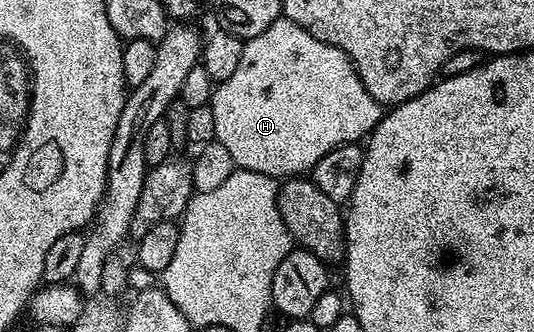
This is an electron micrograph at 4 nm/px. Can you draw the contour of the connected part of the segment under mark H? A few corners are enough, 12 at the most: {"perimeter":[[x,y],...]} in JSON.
{"perimeter":[[290,18],[214,85],[235,166],[308,175],[368,139],[382,103]]}

